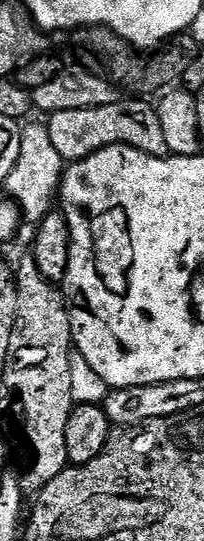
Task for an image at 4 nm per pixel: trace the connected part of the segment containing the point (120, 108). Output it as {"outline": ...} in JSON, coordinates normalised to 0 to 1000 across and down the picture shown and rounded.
{"outline":[[[588,181],[529,196],[240,209],[235,235],[255,270],[275,270],[309,299],[407,296],[471,277],[510,277],[529,270],[574,266],[647,270],[667,277],[706,277],[706,285],[750,288],[838,287],[824,262],[804,255],[804,240],[784,233],[775,201],[735,190],[740,187],[716,181]]]}

